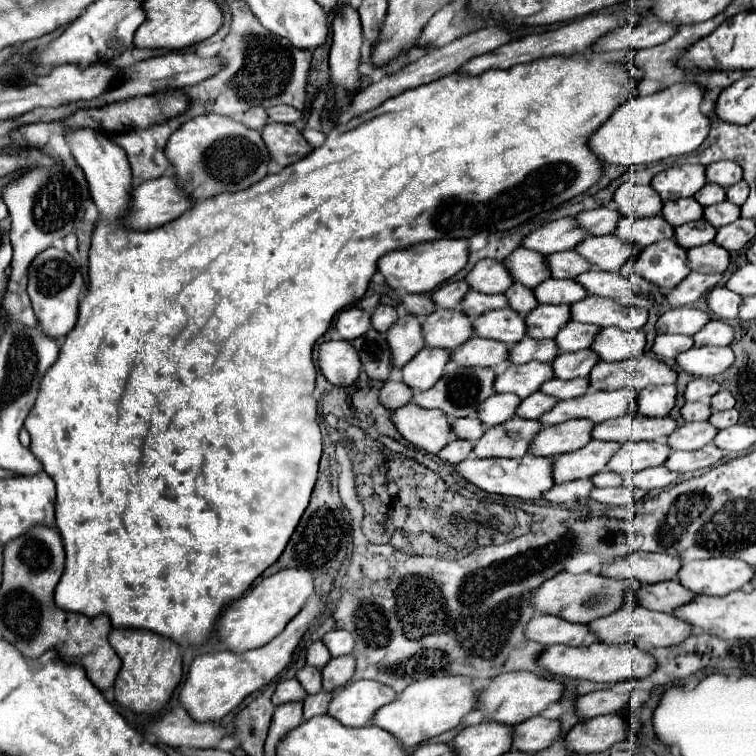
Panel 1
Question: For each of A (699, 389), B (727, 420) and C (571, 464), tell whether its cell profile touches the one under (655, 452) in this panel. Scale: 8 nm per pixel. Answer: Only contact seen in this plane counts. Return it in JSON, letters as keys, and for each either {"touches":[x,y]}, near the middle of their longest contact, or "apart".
{"A":"apart","B":"apart","C":{"touches":[612,457]}}

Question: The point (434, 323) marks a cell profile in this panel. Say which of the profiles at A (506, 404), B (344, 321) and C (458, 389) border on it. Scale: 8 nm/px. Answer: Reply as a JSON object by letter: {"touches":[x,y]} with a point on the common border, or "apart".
{"A":"apart","B":"apart","C":"apart"}

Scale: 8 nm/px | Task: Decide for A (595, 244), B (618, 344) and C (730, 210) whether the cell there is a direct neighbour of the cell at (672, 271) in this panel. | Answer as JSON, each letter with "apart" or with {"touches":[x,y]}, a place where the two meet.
{"A":{"touches":[631,259]},"B":"apart","C":"apart"}

